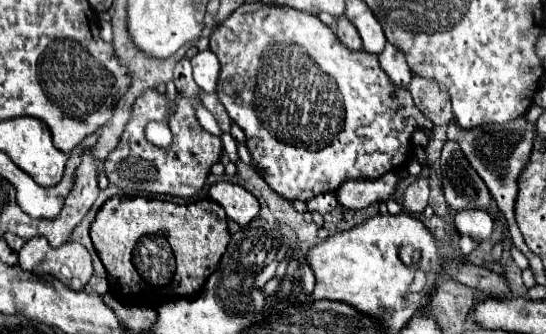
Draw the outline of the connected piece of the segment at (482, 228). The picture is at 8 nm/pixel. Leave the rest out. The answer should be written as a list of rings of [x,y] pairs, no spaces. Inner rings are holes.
[[[466,209],[466,211],[458,211],[454,215],[454,225],[460,235],[468,235],[472,241],[482,243],[488,237],[492,237],[494,219],[486,211]]]

